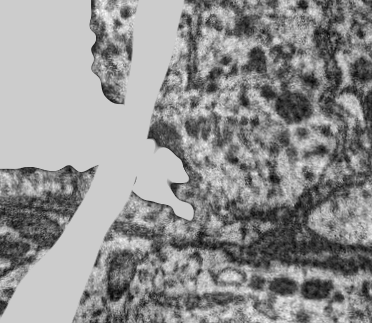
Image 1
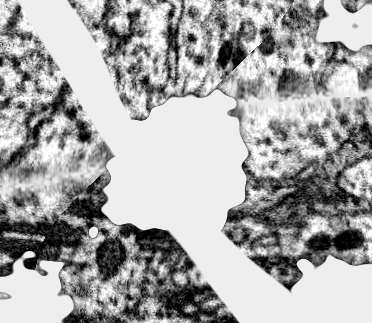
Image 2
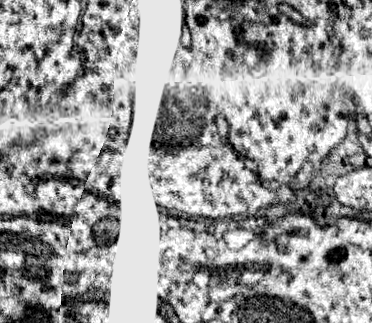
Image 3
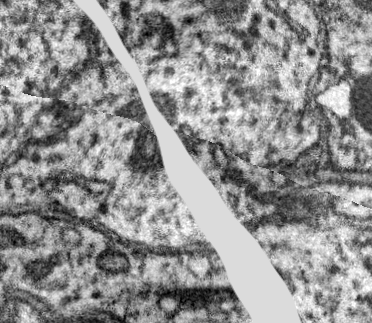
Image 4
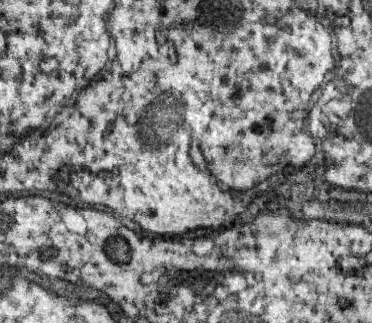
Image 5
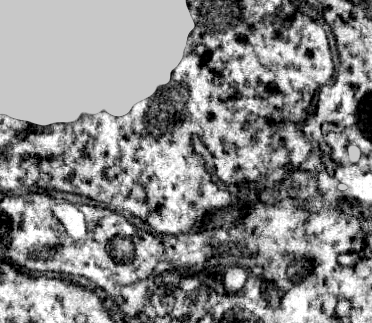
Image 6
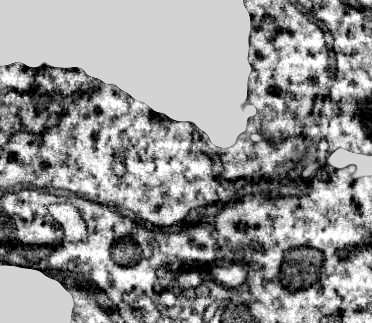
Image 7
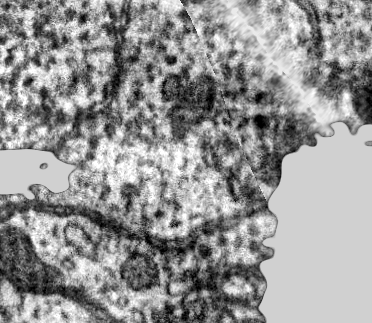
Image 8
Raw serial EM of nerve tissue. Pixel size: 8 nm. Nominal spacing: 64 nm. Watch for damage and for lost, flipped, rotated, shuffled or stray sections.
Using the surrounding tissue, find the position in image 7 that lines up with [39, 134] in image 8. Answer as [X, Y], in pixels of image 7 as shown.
[27, 115]

